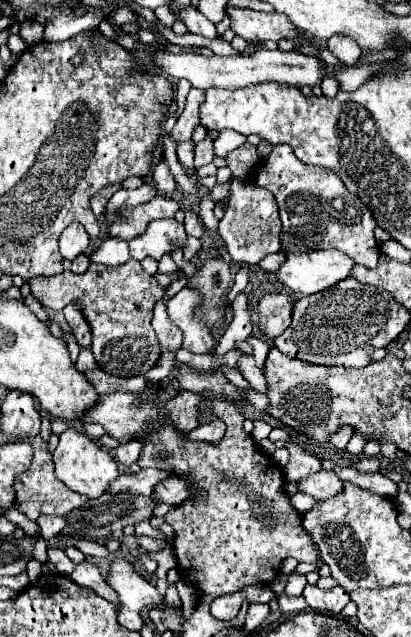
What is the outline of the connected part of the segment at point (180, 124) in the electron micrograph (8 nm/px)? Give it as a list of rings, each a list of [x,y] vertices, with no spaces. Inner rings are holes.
[[[191,89],[187,95],[187,103],[185,103],[185,111],[179,115],[173,131],[169,133],[175,143],[181,141],[189,141],[193,127],[199,123],[199,105],[203,101],[203,91],[201,89]]]

